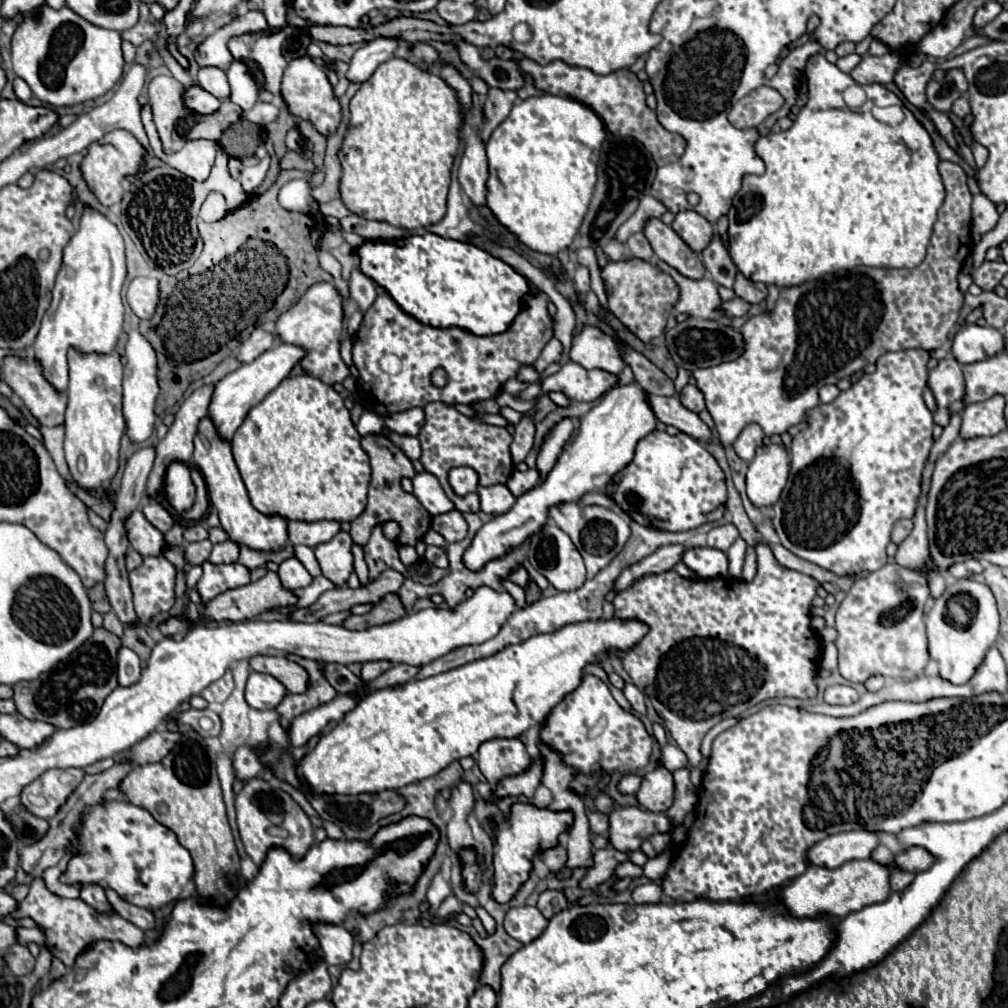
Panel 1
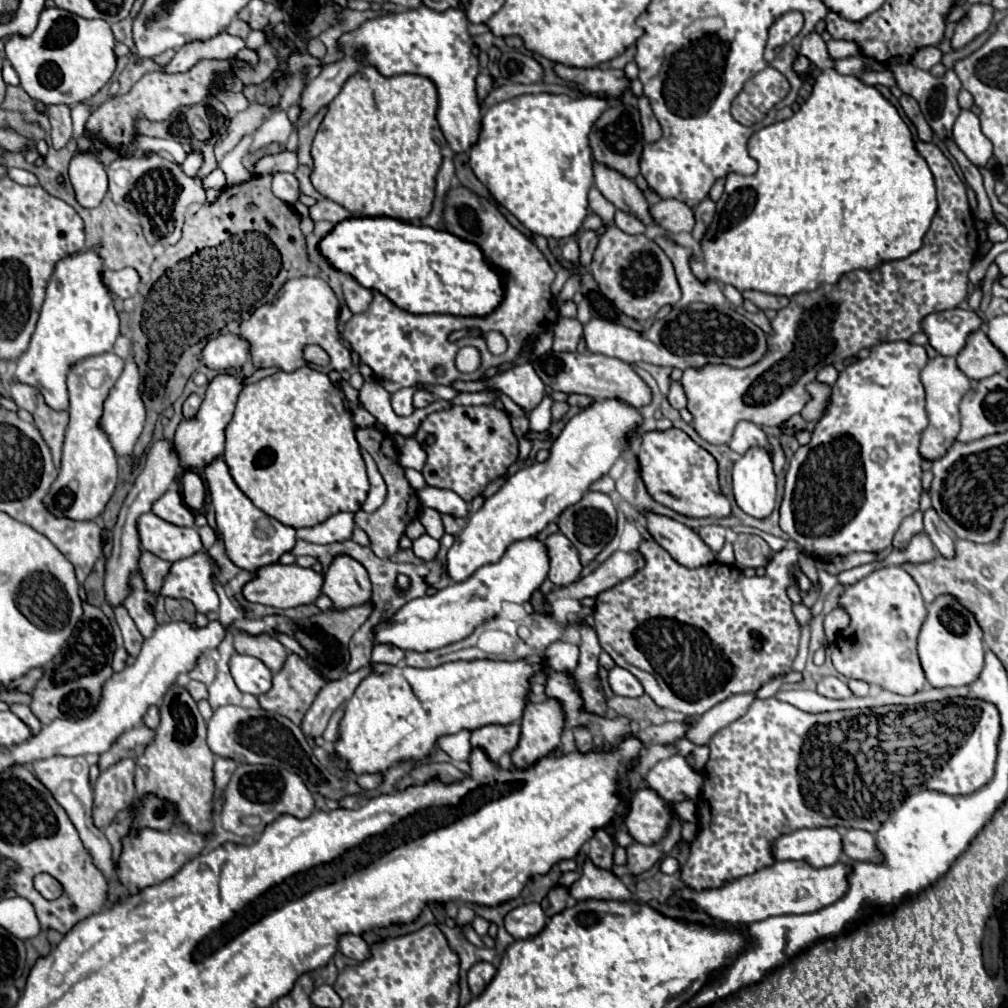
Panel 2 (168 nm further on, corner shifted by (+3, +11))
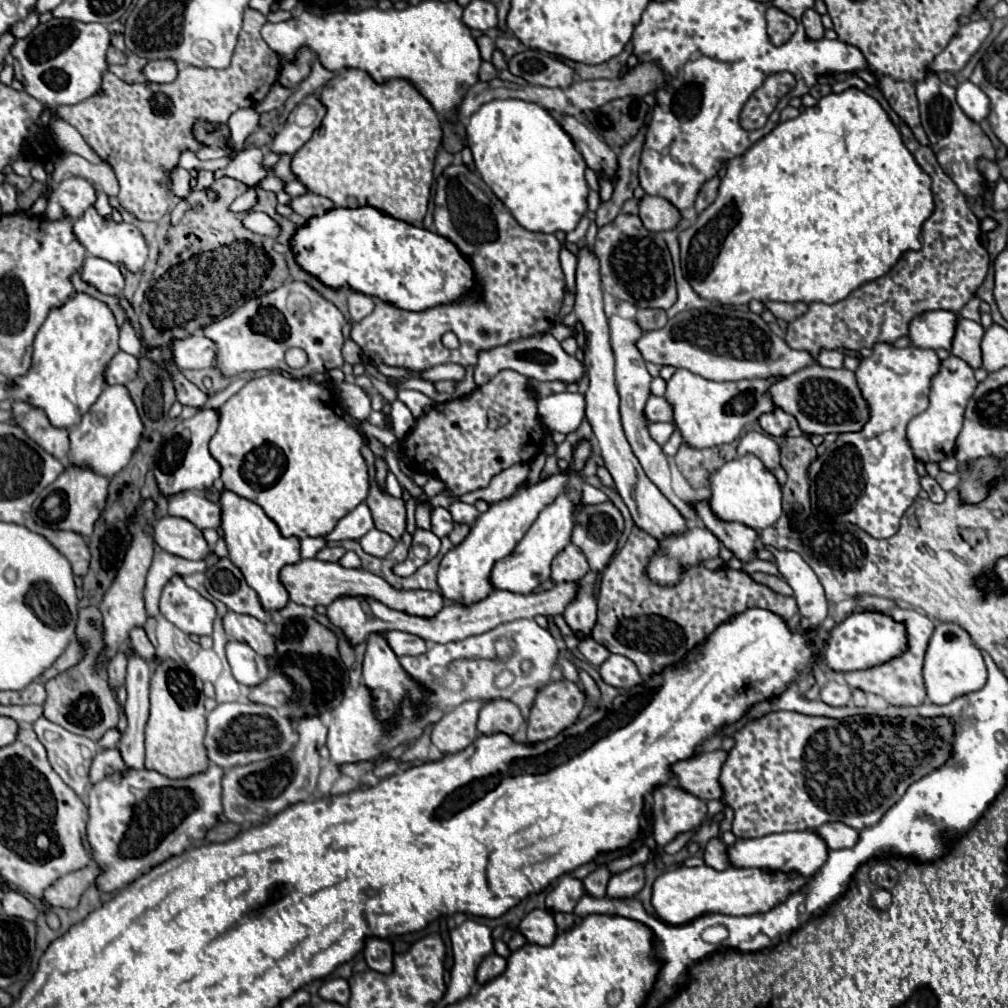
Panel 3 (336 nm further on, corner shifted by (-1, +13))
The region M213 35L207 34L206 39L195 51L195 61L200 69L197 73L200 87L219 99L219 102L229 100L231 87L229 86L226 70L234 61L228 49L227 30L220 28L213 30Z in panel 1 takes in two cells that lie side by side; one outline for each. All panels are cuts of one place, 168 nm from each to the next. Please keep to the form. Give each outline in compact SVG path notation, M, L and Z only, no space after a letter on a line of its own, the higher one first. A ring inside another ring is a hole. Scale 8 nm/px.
M220 28L213 30L213 35L207 34L206 39L195 51L195 61L200 68L219 68L226 72L234 61L228 49L227 30Z
M200 68L197 73L200 87L219 99L219 102L229 100L231 87L226 72L219 68Z

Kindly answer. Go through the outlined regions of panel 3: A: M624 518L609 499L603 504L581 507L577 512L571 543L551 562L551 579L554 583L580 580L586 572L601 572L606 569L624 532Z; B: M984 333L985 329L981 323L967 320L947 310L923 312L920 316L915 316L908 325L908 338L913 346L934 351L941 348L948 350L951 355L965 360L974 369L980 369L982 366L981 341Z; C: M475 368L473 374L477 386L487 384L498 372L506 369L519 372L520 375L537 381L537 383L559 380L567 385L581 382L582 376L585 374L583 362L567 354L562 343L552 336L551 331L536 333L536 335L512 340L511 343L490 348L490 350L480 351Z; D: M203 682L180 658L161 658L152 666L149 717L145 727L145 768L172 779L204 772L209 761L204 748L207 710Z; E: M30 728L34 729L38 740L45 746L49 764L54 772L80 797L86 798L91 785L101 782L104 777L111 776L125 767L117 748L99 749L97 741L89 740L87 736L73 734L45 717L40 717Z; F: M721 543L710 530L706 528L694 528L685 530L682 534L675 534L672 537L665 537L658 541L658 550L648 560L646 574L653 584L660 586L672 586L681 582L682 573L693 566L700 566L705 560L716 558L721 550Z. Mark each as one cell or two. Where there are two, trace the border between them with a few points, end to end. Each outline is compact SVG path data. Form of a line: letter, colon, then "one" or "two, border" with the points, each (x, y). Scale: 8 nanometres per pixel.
A: two, border (571, 543), (583, 554), (590, 570)
B: two, border (959, 315), (955, 321), (955, 329), (949, 351)
C: one
D: one
E: two, border (99, 749), (91, 760), (88, 772), (88, 783), (90, 785)
F: one

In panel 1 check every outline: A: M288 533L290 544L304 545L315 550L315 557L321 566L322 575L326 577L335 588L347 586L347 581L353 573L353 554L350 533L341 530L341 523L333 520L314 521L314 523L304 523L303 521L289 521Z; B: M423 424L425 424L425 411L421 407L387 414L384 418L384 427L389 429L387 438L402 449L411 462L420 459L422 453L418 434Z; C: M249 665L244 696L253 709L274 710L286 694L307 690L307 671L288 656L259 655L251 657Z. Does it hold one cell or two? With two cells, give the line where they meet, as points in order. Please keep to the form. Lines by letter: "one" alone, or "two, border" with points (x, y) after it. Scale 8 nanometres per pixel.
A: two, border (341, 530), (328, 541), (319, 544), (314, 549)
B: two, border (389, 430), (403, 434), (417, 436)
C: two, border (250, 670), (270, 674), (288, 692)

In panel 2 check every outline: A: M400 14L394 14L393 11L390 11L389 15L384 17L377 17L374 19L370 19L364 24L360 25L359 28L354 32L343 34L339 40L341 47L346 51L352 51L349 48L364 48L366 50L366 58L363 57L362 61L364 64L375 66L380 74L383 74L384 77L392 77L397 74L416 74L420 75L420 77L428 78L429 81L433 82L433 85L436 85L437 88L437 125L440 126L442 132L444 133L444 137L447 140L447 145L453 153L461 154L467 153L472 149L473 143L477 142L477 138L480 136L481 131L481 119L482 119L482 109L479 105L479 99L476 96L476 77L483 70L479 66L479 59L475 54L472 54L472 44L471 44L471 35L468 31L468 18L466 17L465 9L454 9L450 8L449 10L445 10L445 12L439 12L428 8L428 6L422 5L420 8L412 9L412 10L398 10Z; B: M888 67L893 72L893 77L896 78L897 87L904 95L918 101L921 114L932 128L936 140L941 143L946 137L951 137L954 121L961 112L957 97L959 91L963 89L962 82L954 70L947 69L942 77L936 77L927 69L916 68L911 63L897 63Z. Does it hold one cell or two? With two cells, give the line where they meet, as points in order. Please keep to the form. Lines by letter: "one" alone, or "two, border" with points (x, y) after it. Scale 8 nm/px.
A: one
B: one

